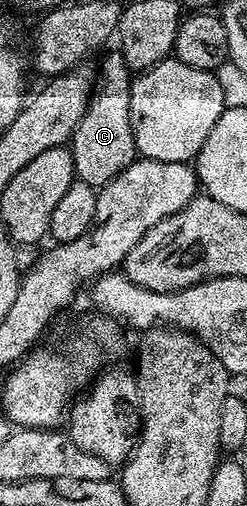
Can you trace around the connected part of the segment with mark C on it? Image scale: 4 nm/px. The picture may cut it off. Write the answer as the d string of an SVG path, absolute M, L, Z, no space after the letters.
M119 53L108 55L98 67L98 82L95 84L88 109L82 121L74 129L70 140L70 150L74 157L74 169L79 182L97 189L107 186L122 174L138 158L132 114L130 113L130 93L134 72L126 65Z

